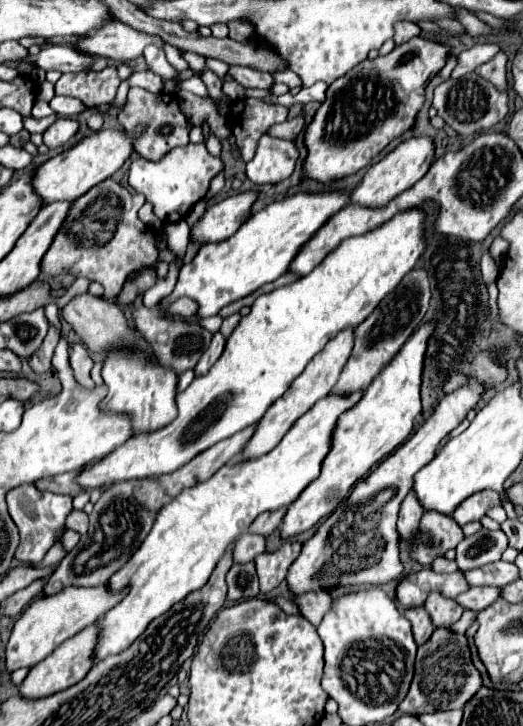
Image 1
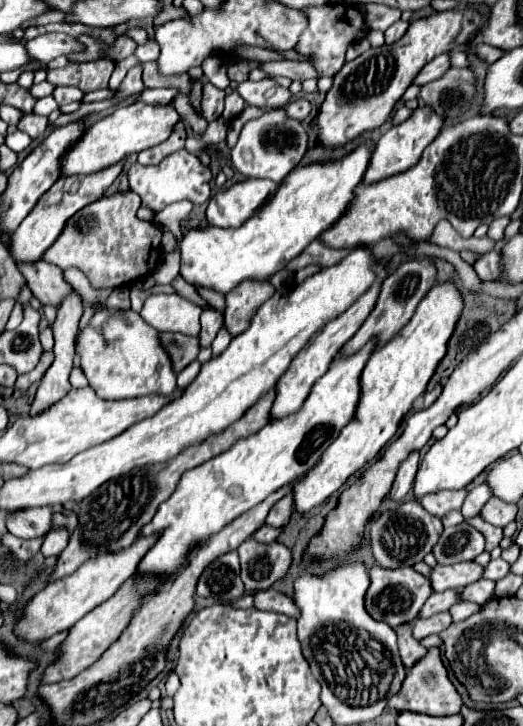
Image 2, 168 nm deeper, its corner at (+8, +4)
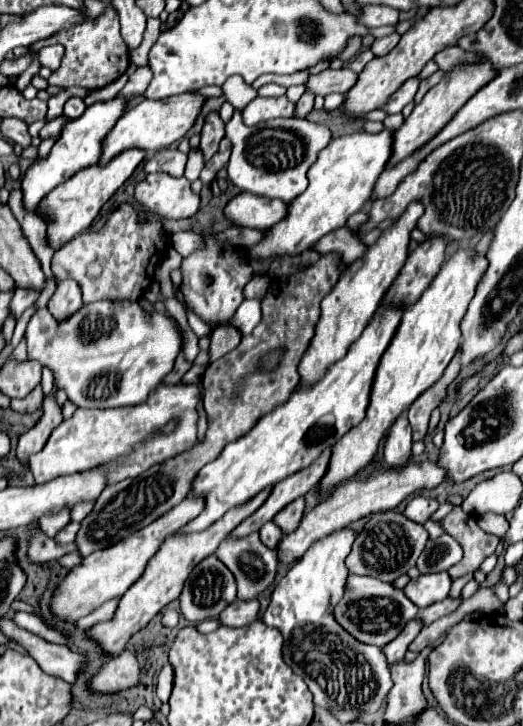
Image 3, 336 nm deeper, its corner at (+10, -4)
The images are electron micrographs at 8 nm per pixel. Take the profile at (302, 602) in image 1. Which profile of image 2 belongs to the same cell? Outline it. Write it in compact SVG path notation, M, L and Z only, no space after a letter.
M266 589L266 591L258 591L256 593L256 607L258 609L266 609L266 611L276 611L276 613L284 613L288 617L298 619L298 605L294 605L294 599L274 591L274 589Z

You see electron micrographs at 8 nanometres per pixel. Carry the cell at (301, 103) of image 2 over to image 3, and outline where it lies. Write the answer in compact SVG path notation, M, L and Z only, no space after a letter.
M306 91L306 93L300 97L300 101L296 103L296 117L304 119L306 113L312 111L312 107L314 107L314 97L316 97L316 95L314 95L312 91Z

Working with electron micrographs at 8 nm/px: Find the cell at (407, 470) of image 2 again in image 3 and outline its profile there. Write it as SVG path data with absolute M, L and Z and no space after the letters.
M406 411L392 423L384 439L384 461L392 467L406 465L410 461L410 423L406 419Z

